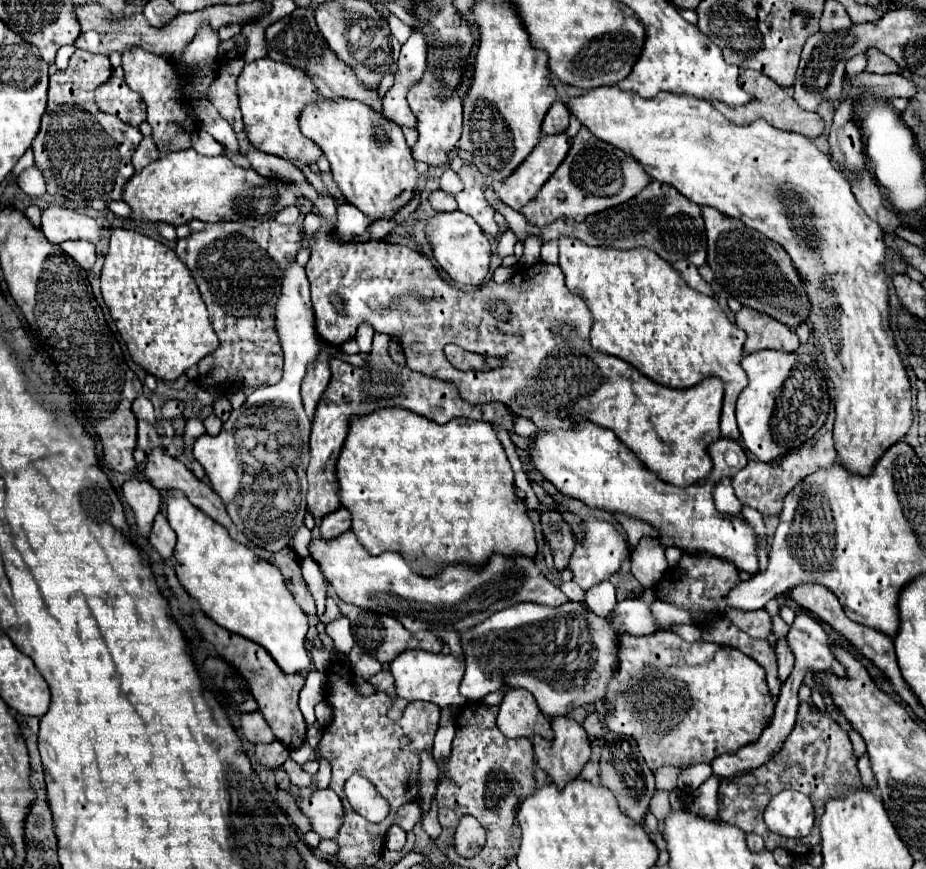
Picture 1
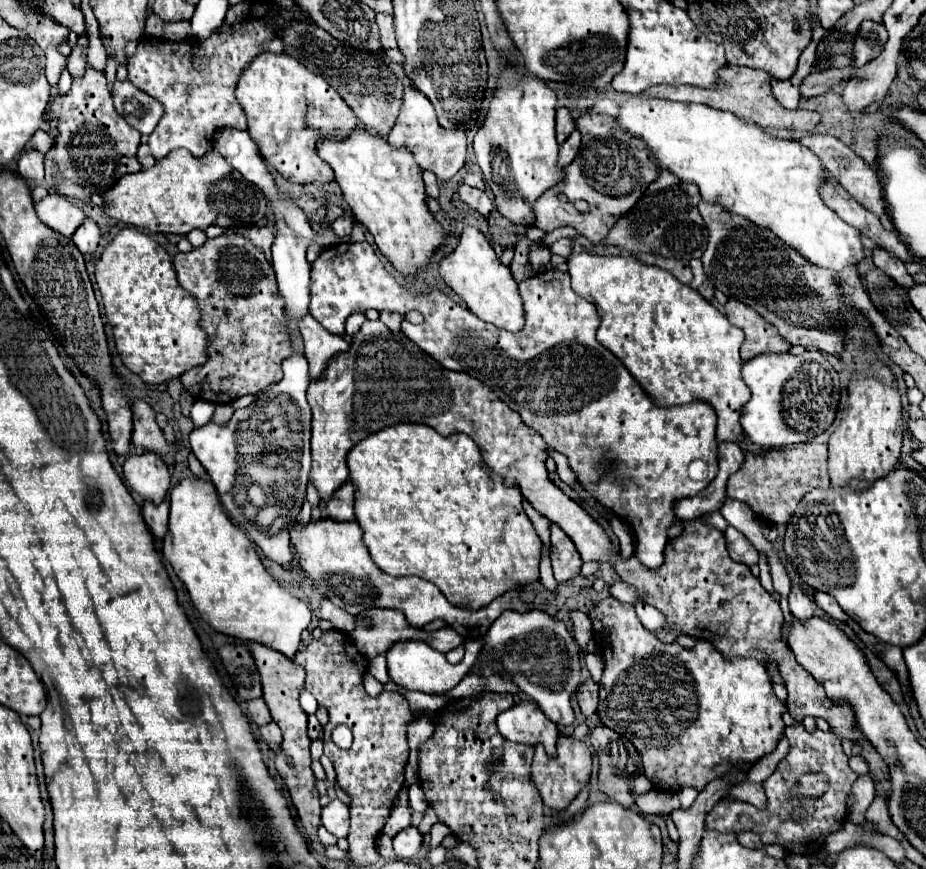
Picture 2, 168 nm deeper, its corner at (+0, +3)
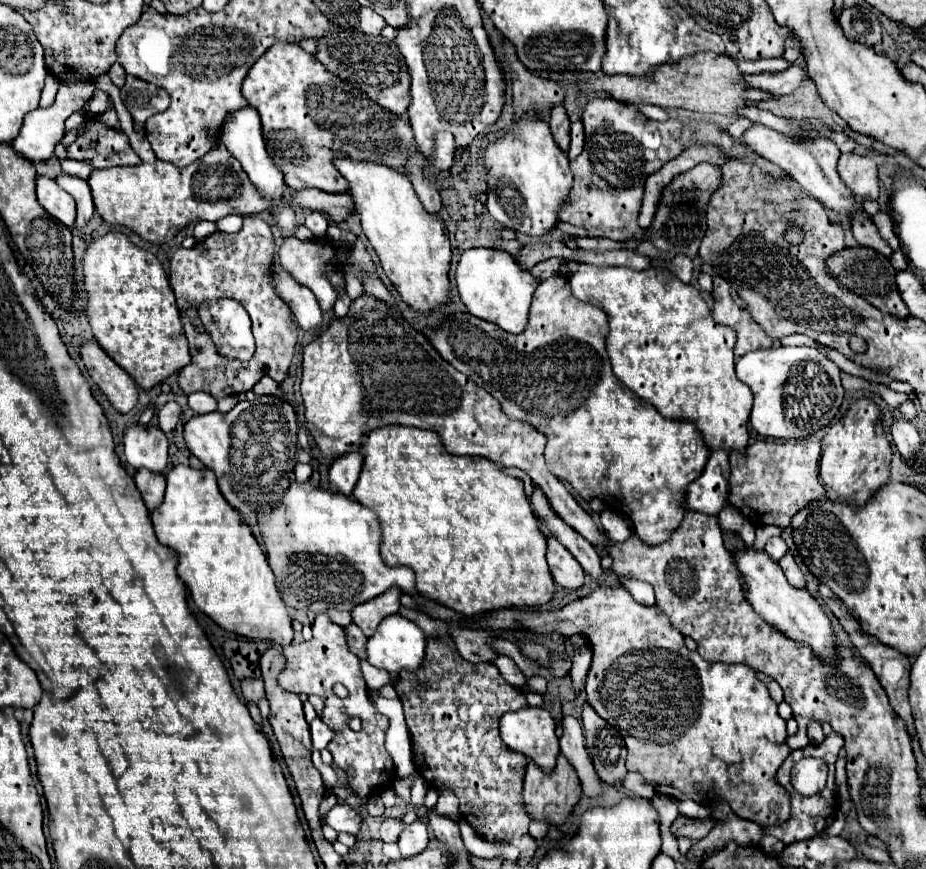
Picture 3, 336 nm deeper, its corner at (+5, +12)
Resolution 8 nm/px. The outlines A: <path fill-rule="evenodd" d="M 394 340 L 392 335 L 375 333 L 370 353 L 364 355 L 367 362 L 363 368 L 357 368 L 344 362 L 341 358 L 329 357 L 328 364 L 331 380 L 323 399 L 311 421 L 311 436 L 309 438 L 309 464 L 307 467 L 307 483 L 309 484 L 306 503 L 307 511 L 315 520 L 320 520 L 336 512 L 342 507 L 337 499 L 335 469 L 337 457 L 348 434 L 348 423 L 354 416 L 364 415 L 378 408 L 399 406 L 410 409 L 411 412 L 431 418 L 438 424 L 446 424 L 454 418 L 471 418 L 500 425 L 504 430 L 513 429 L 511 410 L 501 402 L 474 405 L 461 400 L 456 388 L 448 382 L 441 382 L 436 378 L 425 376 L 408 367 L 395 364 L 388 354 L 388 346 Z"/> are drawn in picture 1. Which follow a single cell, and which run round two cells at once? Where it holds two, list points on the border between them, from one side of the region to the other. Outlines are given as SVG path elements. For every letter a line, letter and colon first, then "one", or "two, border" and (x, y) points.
A: one

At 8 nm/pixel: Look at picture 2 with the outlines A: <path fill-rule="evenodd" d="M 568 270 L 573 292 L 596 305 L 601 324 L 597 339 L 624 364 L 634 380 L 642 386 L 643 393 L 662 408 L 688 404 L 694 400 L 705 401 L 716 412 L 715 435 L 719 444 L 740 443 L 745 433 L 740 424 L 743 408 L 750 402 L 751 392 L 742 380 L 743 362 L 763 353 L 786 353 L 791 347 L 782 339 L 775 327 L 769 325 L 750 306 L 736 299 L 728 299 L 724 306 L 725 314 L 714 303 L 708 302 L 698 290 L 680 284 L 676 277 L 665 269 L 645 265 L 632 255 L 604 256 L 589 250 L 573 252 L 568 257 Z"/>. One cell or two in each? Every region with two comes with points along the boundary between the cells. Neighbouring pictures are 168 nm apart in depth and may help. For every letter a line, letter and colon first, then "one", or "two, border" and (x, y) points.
A: two, border (725, 314), (727, 320), (737, 326), (744, 334), (738, 351), (743, 361)

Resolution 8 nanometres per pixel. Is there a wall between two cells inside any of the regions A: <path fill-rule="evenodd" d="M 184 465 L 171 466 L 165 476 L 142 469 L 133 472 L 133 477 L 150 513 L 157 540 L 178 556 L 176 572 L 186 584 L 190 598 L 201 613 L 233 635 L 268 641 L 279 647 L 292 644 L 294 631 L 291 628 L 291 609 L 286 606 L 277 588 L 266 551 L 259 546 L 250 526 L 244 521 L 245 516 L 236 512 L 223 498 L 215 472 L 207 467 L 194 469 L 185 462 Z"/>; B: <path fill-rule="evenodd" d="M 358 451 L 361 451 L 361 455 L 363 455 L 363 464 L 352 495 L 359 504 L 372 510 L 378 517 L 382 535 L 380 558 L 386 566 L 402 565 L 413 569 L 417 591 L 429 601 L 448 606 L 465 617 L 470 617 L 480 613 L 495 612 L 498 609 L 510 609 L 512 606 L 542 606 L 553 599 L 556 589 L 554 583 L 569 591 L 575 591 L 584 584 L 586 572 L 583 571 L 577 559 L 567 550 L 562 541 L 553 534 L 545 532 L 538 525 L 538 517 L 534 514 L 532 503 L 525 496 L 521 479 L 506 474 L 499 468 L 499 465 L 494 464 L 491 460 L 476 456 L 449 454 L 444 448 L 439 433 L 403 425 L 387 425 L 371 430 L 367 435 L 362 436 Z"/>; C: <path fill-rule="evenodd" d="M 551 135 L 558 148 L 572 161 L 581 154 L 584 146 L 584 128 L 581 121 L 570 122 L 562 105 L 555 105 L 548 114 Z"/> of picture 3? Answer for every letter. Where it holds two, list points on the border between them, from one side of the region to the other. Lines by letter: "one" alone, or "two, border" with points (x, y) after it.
A: two, border (165, 476), (165, 489), (162, 501), (150, 513)
B: two, border (545, 532), (545, 559), (554, 582)
C: two, border (572, 123), (569, 127), (569, 143), (566, 153)

